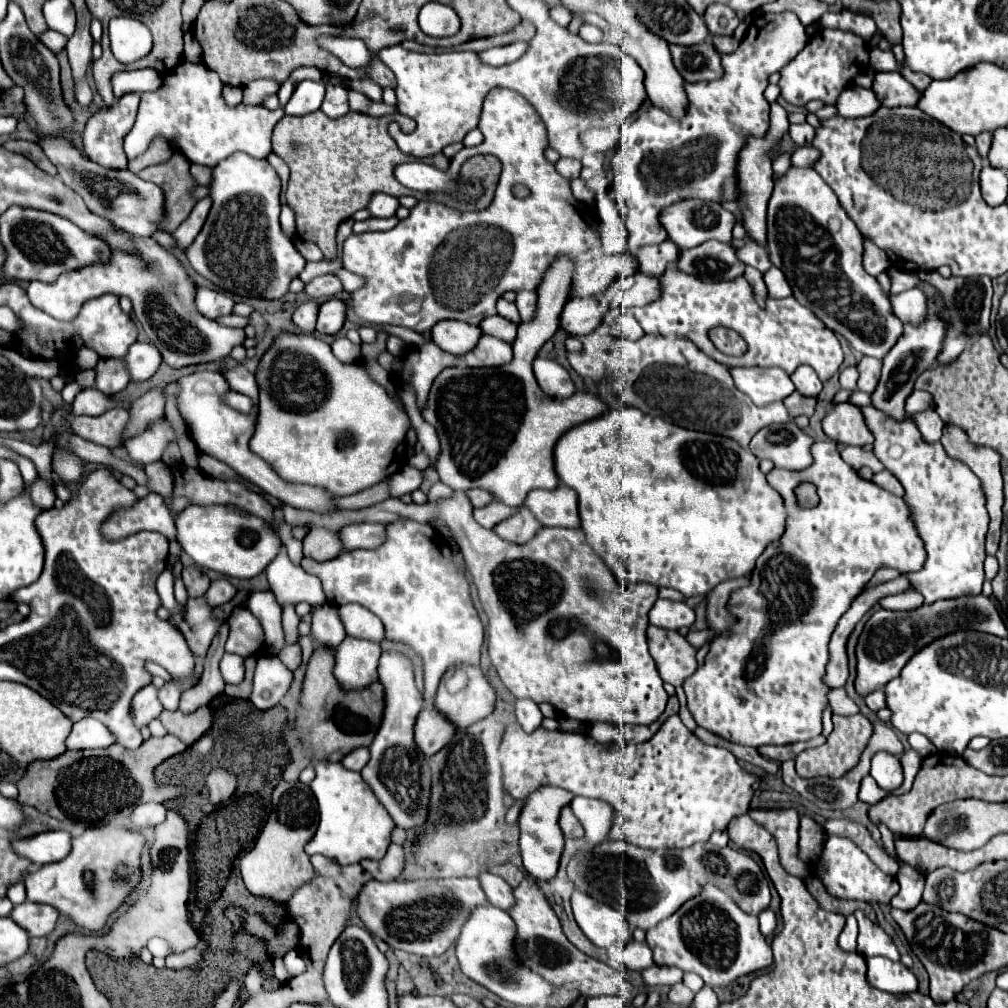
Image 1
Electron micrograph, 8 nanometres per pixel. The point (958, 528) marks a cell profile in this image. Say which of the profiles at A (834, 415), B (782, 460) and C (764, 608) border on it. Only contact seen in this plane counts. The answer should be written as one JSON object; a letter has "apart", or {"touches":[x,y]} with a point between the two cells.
{"A":{"touches":[867,425]},"B":"apart","C":{"touches":[918,534]}}

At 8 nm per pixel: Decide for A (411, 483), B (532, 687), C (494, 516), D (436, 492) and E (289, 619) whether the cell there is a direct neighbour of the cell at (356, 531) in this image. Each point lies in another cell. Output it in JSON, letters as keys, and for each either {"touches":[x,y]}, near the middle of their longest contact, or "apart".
{"A":"apart","B":{"touches":[362,522]},"C":"apart","D":"apart","E":"apart"}

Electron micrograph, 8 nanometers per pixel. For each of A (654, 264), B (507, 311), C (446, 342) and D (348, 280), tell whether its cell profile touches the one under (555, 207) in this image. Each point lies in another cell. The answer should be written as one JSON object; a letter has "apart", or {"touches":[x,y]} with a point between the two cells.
{"A":"apart","B":{"touches":[496,305]},"C":{"touches":[455,319]},"D":{"touches":[356,274]}}

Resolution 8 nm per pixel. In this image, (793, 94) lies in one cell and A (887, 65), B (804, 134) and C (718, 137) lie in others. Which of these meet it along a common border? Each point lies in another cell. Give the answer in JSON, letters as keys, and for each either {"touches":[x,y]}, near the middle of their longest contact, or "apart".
{"A":{"touches":[868,56]},"B":"apart","C":{"touches":[795,54]}}

